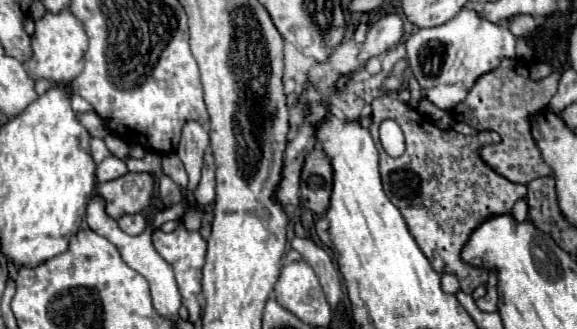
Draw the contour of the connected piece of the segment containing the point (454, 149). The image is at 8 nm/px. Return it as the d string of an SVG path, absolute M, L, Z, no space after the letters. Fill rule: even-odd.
M382 94L372 102L372 116L374 122L370 132L378 144L380 174L386 196L402 212L410 234L424 256L428 256L432 268L440 274L454 274L460 280L460 288L470 294L474 288L486 284L488 272L472 268L460 260L466 240L480 222L496 214L508 214L514 202L526 196L524 184L504 180L504 176L492 172L492 168L480 160L478 150L486 144L498 144L500 136L496 132L464 136L454 130L440 130L432 122L424 120L418 110L400 102L392 94ZM384 118L394 118L406 136L406 152L398 158L388 156L380 146L378 126Z

